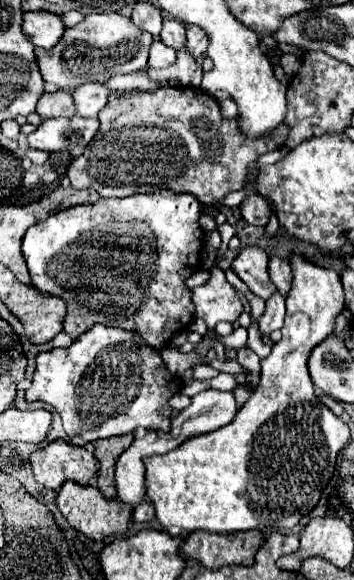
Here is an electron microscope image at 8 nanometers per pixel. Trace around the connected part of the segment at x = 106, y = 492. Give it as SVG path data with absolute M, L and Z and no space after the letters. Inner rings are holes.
M120 435L120 437L110 437L94 443L94 457L98 459L98 489L106 499L116 497L116 487L114 487L114 465L116 459L126 451L132 443L132 435Z

